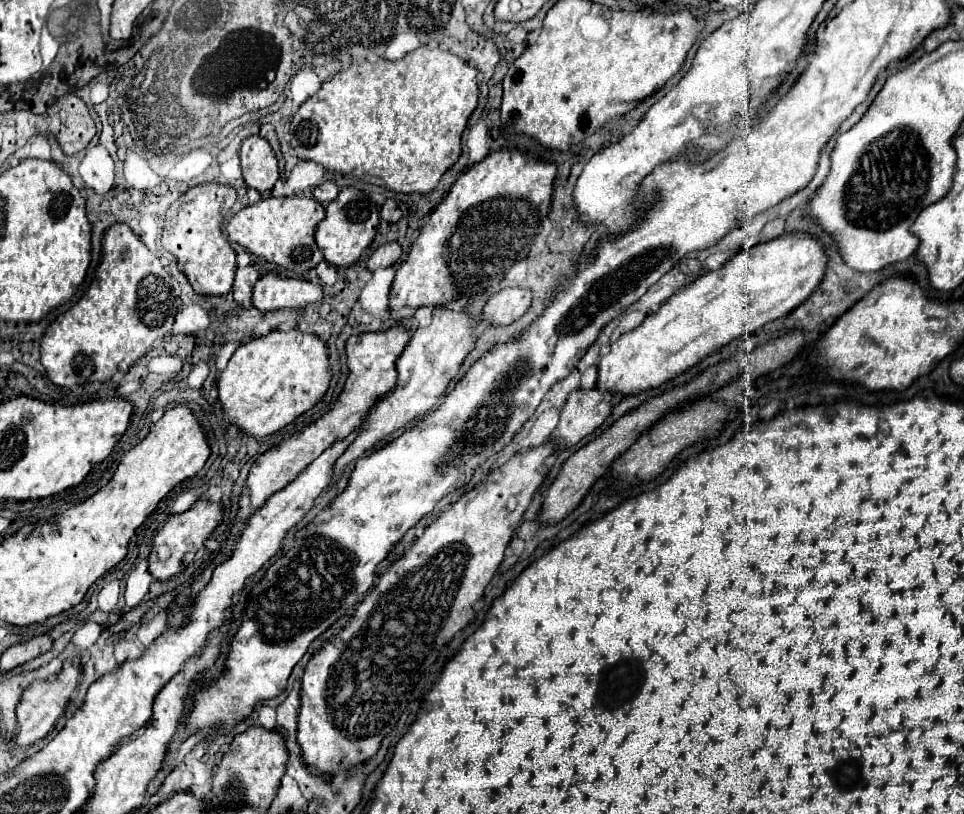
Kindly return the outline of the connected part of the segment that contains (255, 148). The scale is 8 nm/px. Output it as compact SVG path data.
M260 135L246 137L240 149L242 175L248 187L258 189L260 195L268 195L278 181L278 159L266 139Z

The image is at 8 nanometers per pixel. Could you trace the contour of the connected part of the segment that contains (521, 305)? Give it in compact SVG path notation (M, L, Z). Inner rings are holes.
M506 287L488 299L482 319L486 323L508 325L522 317L532 305L532 291L522 287Z

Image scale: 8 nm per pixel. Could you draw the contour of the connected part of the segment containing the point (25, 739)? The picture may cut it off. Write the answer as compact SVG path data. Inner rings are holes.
M66 659L56 677L32 681L32 685L24 691L24 695L22 695L22 699L16 707L16 735L14 735L16 747L26 749L26 747L34 745L38 739L44 739L50 733L56 719L62 715L66 703L70 701L72 693L76 691L78 679L80 679L80 665L76 661Z

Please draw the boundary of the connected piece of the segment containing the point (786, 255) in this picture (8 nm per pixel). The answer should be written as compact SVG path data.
M806 233L782 235L772 241L760 243L752 249L736 253L722 269L698 277L688 289L672 295L666 303L662 303L662 307L656 313L650 313L642 321L642 325L638 325L628 333L622 333L616 341L612 341L608 353L602 355L598 361L596 389L630 397L660 387L662 383L686 373L690 367L700 363L710 353L720 351L736 337L754 333L766 323L778 317L786 317L792 309L804 303L810 297L810 293L816 289L820 279L824 277L826 261L828 259L824 255L822 243Z

